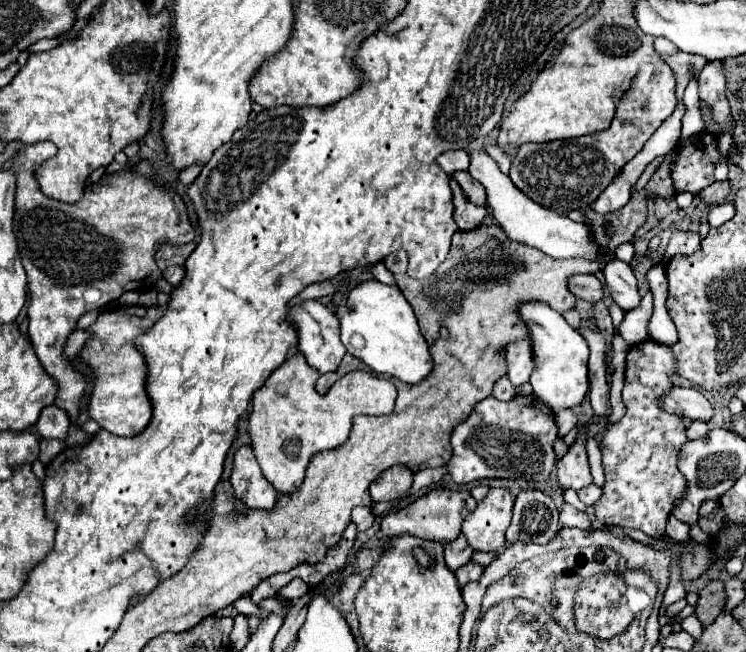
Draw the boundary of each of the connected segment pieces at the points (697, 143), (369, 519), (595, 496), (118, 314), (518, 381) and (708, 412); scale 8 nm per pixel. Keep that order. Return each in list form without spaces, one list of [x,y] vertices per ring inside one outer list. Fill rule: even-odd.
[[[701,132],[679,140],[675,164],[671,162],[671,180],[675,180],[675,192],[697,194],[703,186],[713,184],[713,170],[717,162],[721,162],[721,152],[715,136]]]
[[[361,506],[361,508],[353,508],[351,521],[358,527],[359,532],[363,532],[372,527],[375,516],[373,510],[369,506]]]
[[[589,484],[589,486],[581,488],[577,494],[579,494],[579,500],[581,500],[585,506],[593,506],[593,504],[601,498],[601,488],[595,486],[595,484]]]
[[[121,306],[111,312],[101,312],[95,324],[87,328],[91,336],[81,350],[81,362],[87,364],[95,376],[87,414],[115,436],[135,436],[147,426],[147,420],[151,420],[151,402],[143,388],[147,366],[143,356],[135,350],[133,340],[151,328],[161,314],[161,308]]]
[[[515,340],[515,342],[509,342],[507,348],[501,350],[501,354],[507,360],[507,376],[511,384],[513,386],[525,384],[533,372],[531,344],[527,340]]]
[[[673,386],[671,390],[667,390],[667,394],[663,394],[663,398],[659,400],[659,406],[669,414],[677,414],[687,420],[707,422],[713,416],[713,406],[695,388]]]

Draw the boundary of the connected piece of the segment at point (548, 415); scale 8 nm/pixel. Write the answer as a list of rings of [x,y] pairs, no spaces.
[[[519,394],[509,402],[499,402],[489,396],[481,400],[471,412],[471,416],[453,430],[451,436],[453,458],[447,464],[447,468],[457,484],[467,484],[483,478],[523,478],[527,482],[547,482],[555,466],[555,452],[553,452],[555,440],[557,440],[555,414],[539,398]]]

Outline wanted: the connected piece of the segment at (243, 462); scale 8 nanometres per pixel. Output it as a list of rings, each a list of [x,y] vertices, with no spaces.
[[[251,446],[237,448],[233,460],[231,486],[235,490],[237,500],[241,500],[247,508],[271,510],[277,502],[277,490],[261,474]]]

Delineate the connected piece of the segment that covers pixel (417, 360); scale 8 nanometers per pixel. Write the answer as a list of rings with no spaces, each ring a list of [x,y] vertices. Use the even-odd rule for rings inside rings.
[[[367,280],[355,286],[339,314],[341,342],[347,352],[363,360],[373,372],[389,374],[405,384],[421,382],[433,368],[429,346],[419,332],[413,308],[395,284],[383,284],[379,280]],[[355,336],[361,336],[363,344],[357,348],[351,344]]]

